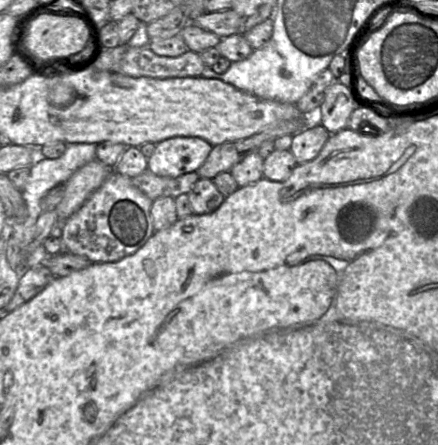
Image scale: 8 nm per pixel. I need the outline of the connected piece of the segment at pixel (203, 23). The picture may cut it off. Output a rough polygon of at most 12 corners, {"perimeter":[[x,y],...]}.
{"perimeter":[[226,9],[191,23],[224,38],[243,34],[245,18]]}

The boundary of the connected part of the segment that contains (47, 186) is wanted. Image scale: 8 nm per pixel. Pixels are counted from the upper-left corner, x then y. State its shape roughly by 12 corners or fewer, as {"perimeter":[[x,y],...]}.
{"perimeter":[[66,144],[56,159],[38,157],[21,190],[28,210],[12,222],[21,243],[42,213],[41,200],[85,164],[96,159],[97,144]]}

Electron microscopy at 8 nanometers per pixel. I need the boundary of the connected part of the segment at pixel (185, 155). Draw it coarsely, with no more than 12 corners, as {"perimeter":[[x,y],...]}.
{"perimeter":[[177,136],[156,144],[147,170],[176,178],[195,172],[213,146]]}

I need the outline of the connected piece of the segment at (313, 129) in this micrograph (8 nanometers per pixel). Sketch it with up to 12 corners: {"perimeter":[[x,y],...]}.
{"perimeter":[[322,125],[294,134],[290,151],[298,164],[317,157],[330,135]]}

